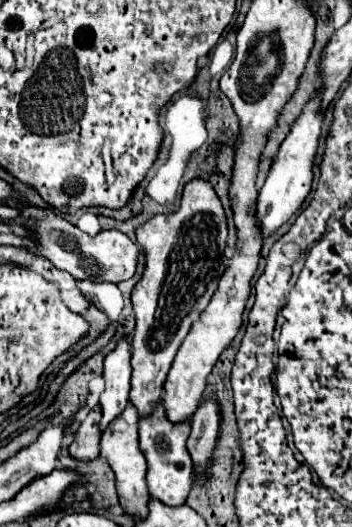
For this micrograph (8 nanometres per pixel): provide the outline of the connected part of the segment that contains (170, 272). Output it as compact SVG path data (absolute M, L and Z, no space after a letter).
M192 180L184 186L184 194L180 200L180 208L174 214L168 216L154 216L144 226L136 230L136 240L142 246L146 254L146 268L140 278L140 282L132 290L132 308L136 314L136 332L132 338L132 388L130 388L130 404L138 410L140 418L146 418L152 414L152 410L158 406L158 400L162 398L162 386L166 380L166 374L170 370L170 364L184 342L186 334L190 332L192 324L198 320L200 312L208 306L212 294L218 288L218 280L224 274L226 260L226 238L228 238L228 222L224 208L210 186L210 182L204 180Z

